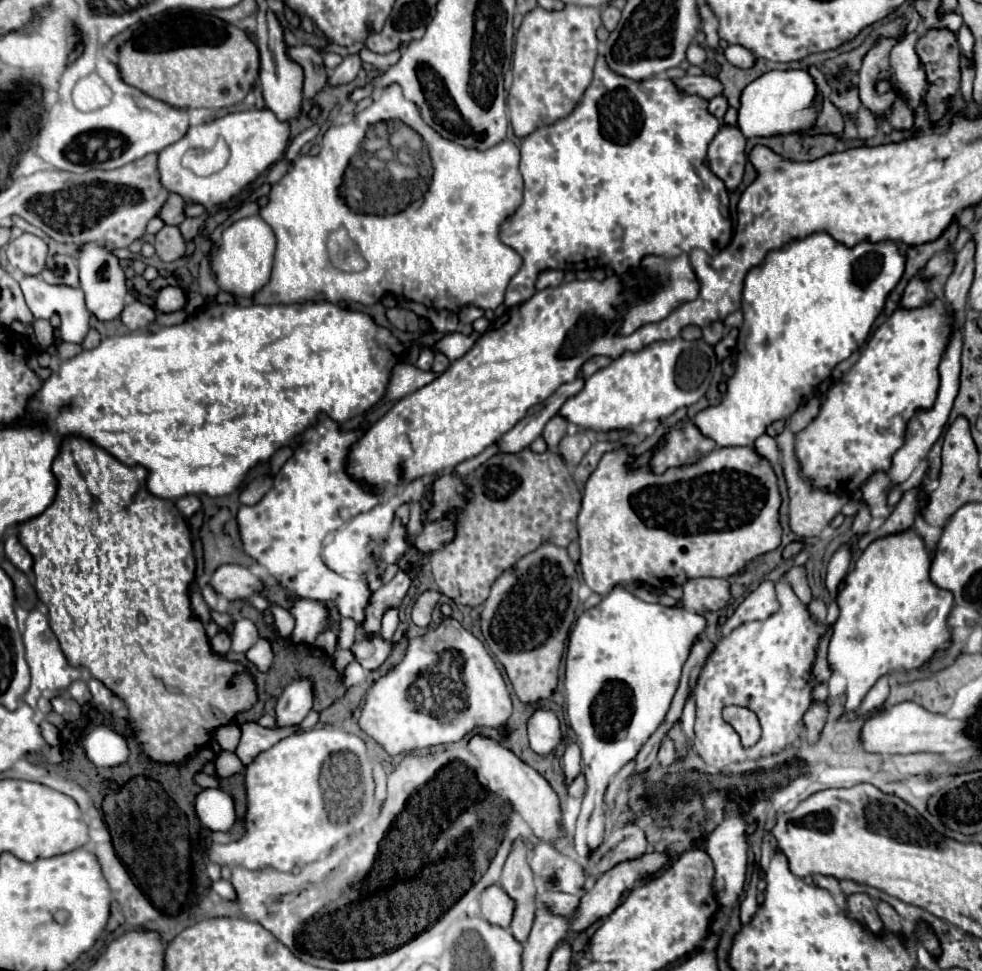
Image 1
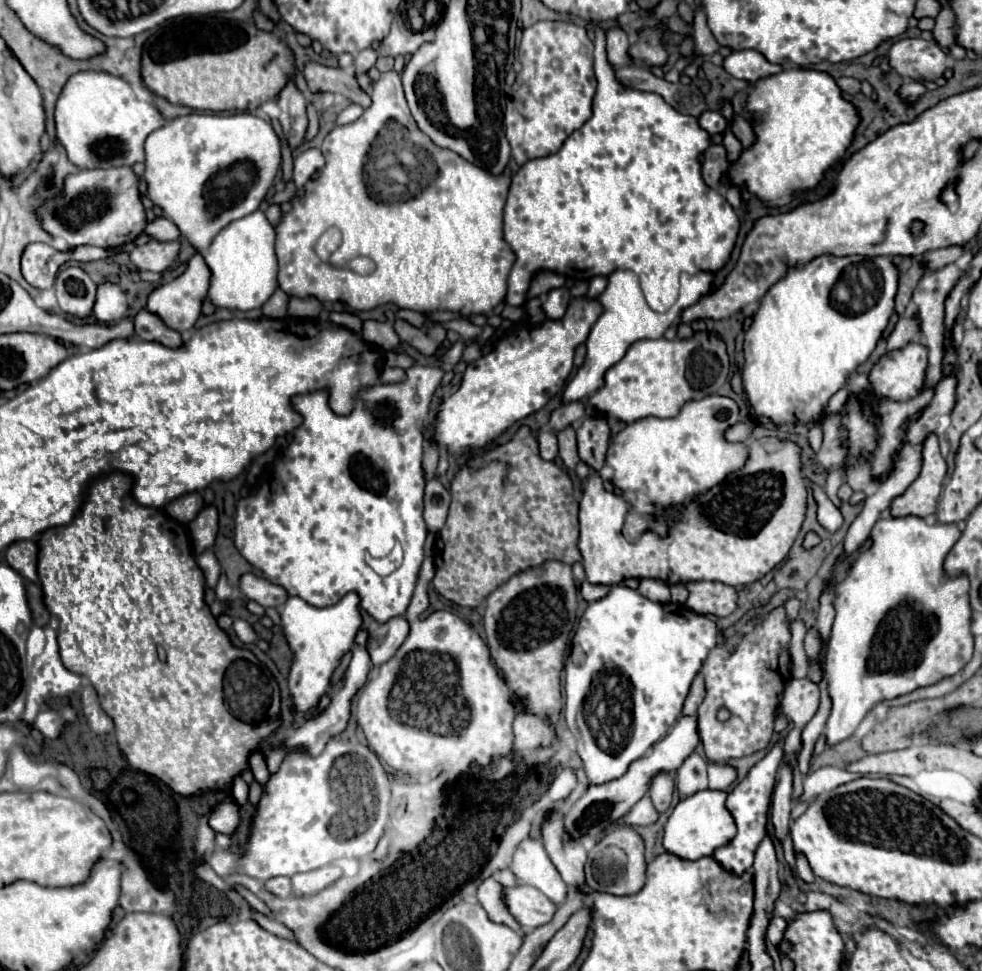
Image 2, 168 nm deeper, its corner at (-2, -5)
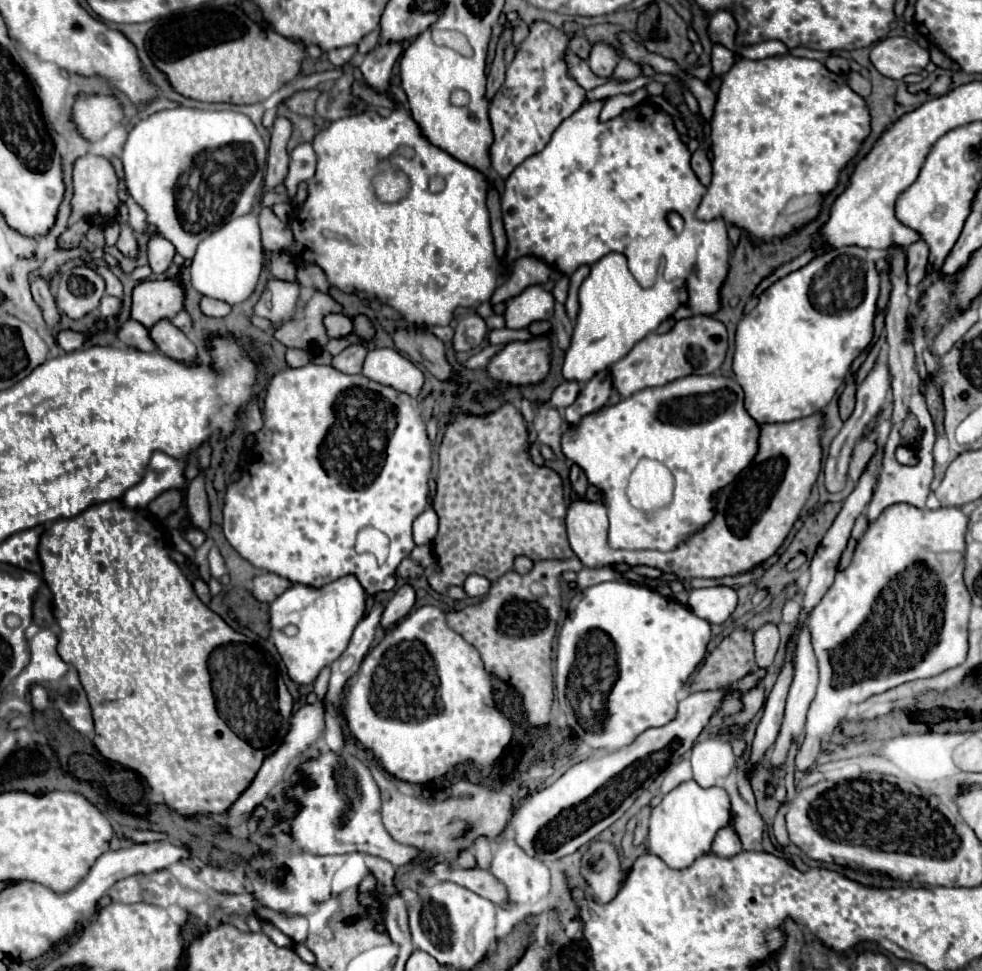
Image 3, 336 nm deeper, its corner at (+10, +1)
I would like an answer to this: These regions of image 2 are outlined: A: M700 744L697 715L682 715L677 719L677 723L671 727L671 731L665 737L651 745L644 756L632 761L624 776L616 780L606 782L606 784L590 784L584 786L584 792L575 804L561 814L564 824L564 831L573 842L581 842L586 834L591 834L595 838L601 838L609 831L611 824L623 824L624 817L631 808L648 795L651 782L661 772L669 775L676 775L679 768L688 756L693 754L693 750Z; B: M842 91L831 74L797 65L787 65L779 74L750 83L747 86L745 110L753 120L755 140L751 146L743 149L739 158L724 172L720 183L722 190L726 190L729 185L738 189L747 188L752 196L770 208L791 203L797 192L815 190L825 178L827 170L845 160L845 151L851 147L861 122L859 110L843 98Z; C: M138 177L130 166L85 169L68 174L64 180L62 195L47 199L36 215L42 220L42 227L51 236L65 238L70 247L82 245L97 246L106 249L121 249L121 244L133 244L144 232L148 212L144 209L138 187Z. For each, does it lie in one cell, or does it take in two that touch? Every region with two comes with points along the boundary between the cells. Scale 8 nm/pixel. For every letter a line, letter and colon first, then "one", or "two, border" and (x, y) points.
A: one
B: one
C: one

